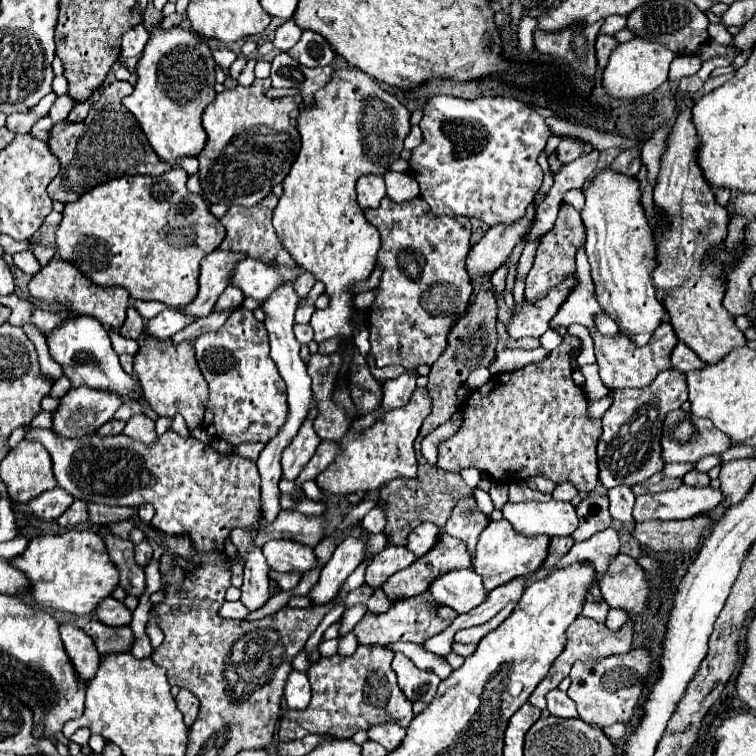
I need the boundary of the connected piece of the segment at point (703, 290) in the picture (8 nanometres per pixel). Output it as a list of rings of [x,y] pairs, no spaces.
[[[685,101],[685,107],[679,111],[675,125],[671,129],[669,135],[669,149],[663,155],[661,161],[661,173],[659,173],[659,183],[657,189],[653,191],[653,201],[655,205],[665,213],[665,217],[669,217],[669,231],[659,239],[661,243],[657,245],[657,261],[659,265],[653,271],[653,281],[657,289],[667,289],[669,295],[665,299],[665,307],[669,311],[671,317],[671,325],[675,329],[675,335],[689,345],[705,363],[715,365],[717,361],[721,361],[721,357],[727,357],[735,347],[747,345],[747,339],[743,335],[743,331],[737,329],[735,319],[723,309],[721,299],[725,295],[725,285],[721,281],[721,269],[719,265],[703,265],[703,255],[715,245],[721,245],[727,237],[727,221],[729,215],[727,211],[715,203],[715,193],[709,187],[709,183],[705,181],[699,165],[697,165],[697,157],[695,151],[699,147],[699,139],[697,139],[697,131],[691,123],[691,101]]]

